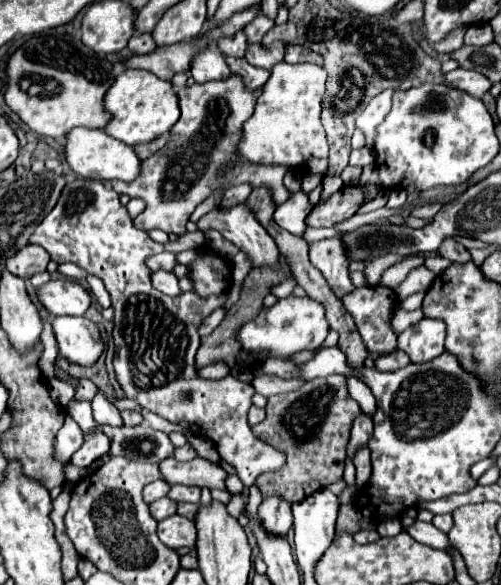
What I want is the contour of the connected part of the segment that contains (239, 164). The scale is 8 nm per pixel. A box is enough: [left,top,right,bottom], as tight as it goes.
[111,74,291,236]

